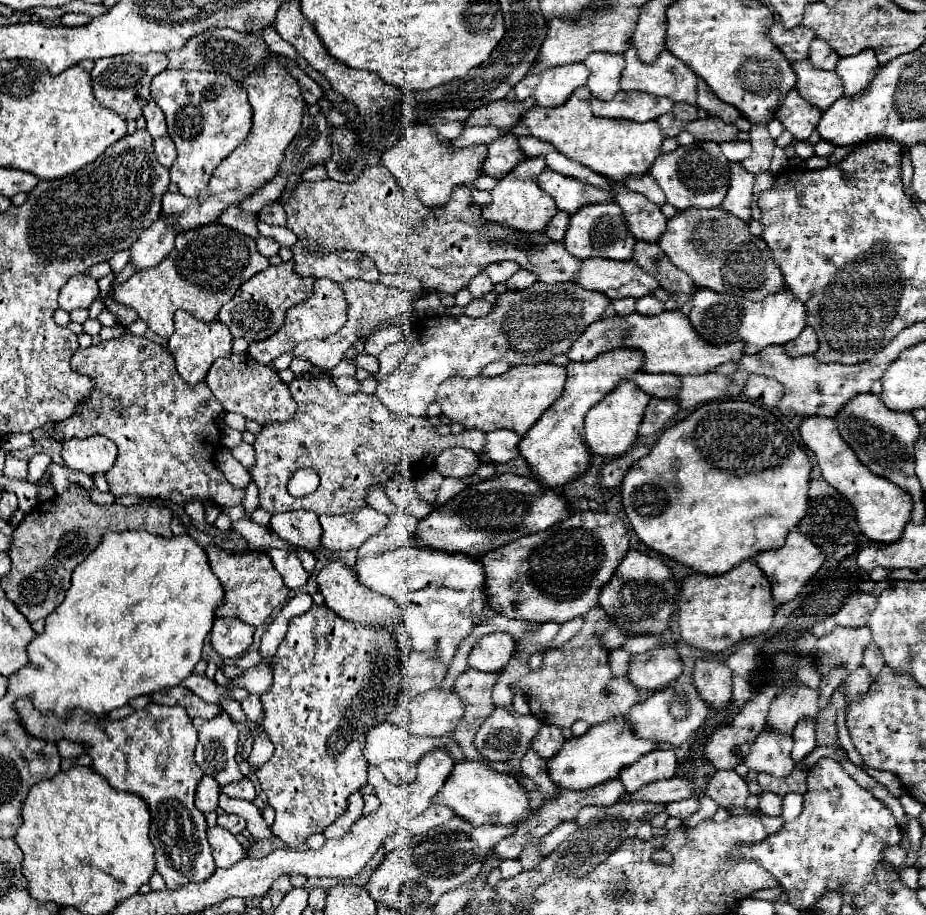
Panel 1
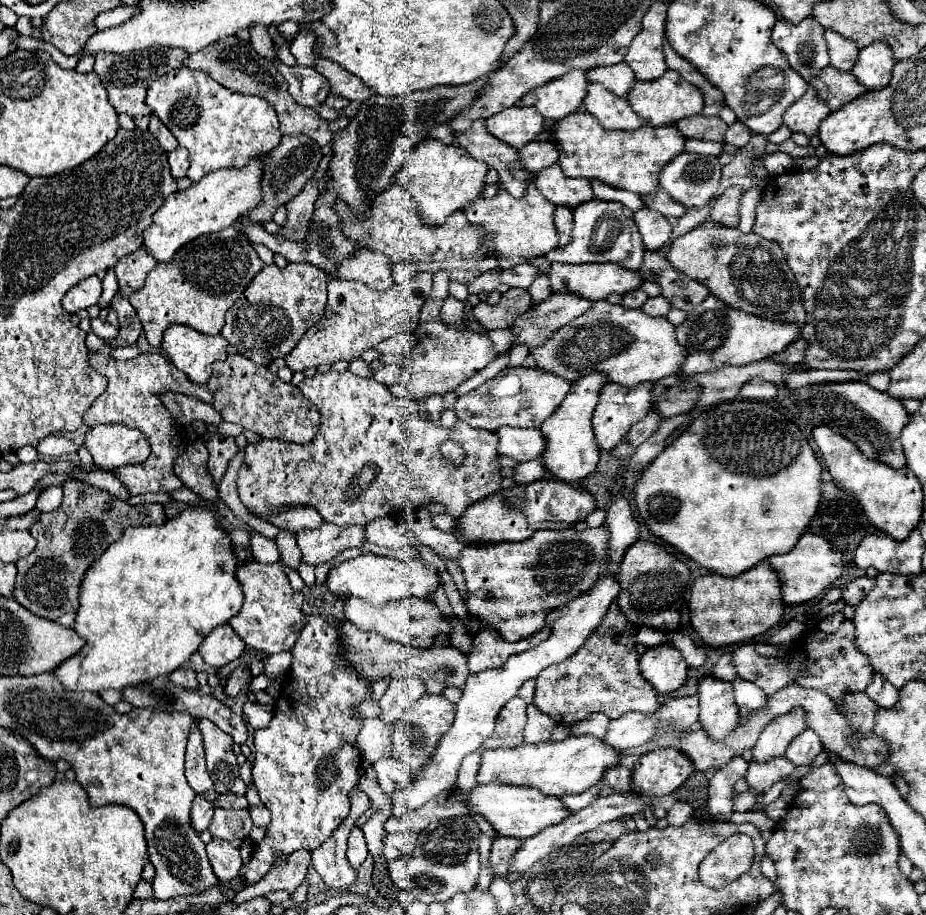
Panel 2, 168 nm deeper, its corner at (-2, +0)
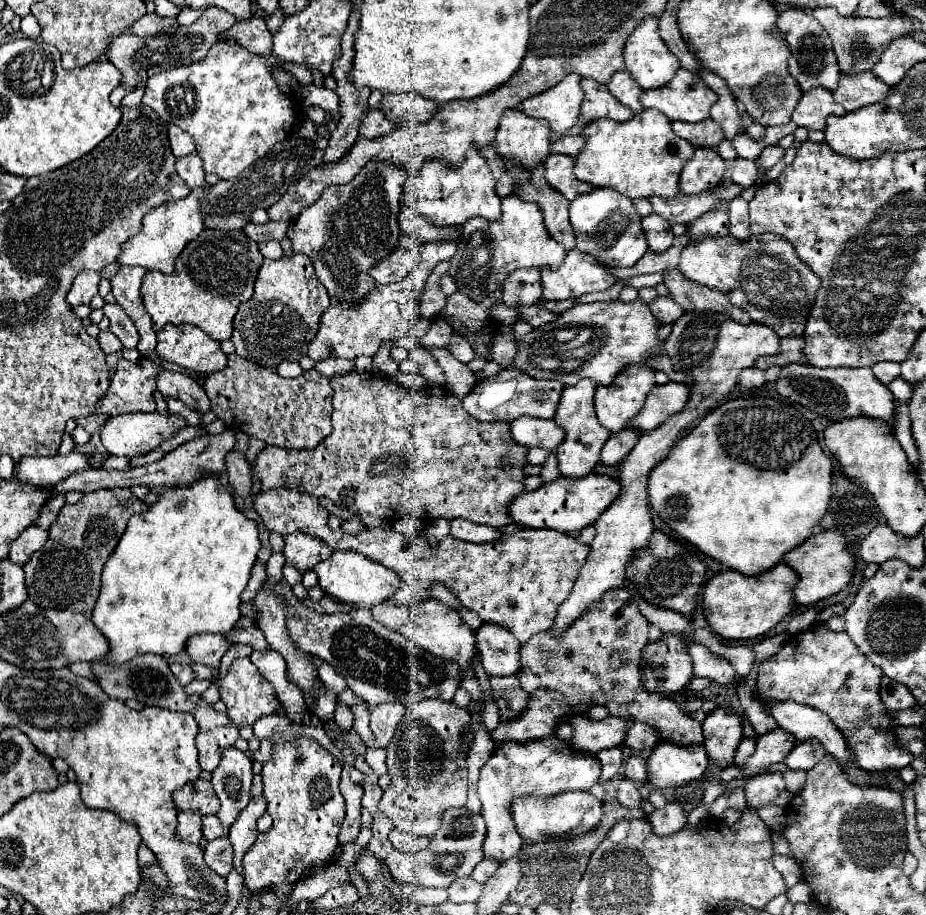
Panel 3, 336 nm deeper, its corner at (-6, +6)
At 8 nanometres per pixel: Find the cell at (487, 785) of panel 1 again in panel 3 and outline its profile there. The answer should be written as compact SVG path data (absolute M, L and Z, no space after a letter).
M562 791L556 795L524 795L512 801L512 819L522 839L562 837L566 833L592 831L602 819L602 803L588 791Z

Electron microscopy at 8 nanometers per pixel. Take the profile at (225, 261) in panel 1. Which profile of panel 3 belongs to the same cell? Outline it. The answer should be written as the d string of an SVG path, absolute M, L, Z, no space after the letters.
M202 231L182 251L174 273L164 275L158 271L148 271L142 279L142 299L152 317L152 329L158 333L166 323L190 323L218 341L230 339L232 317L238 311L238 305L252 297L262 261L264 257L260 255L258 243L248 239L244 231Z

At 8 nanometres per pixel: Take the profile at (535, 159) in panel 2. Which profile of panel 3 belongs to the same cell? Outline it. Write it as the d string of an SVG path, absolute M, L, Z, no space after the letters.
M564 135L556 141L552 141L552 153L564 153L564 155L576 155L582 149L584 141L580 135Z

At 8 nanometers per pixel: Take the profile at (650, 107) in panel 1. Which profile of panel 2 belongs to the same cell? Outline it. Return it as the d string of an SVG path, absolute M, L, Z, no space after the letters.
M588 83L584 99L584 109L592 113L600 125L608 131L634 131L644 125L636 113L632 113L632 107L626 99L616 97L614 93L608 93L600 83Z

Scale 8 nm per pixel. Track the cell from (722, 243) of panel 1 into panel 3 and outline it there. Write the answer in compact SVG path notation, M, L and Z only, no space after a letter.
M774 233L752 235L748 239L726 235L720 239L690 241L682 249L678 269L690 279L722 291L730 303L744 309L752 321L772 327L780 337L804 333L814 295L820 287L820 279L798 259L792 243Z

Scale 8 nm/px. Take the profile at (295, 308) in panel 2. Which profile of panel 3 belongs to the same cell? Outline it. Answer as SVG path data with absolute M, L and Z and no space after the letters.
M294 253L292 257L282 257L278 261L264 259L252 299L242 303L234 315L232 343L236 345L236 353L268 369L276 369L276 365L286 359L296 361L306 353L306 345L314 339L318 319L328 303L330 295L316 279L314 265L308 255Z

